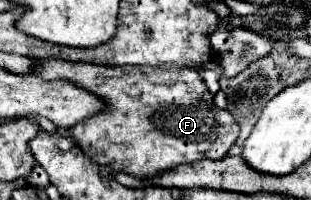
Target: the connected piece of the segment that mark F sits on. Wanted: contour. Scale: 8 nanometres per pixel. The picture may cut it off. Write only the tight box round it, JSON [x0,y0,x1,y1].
[37,61,239,177]

